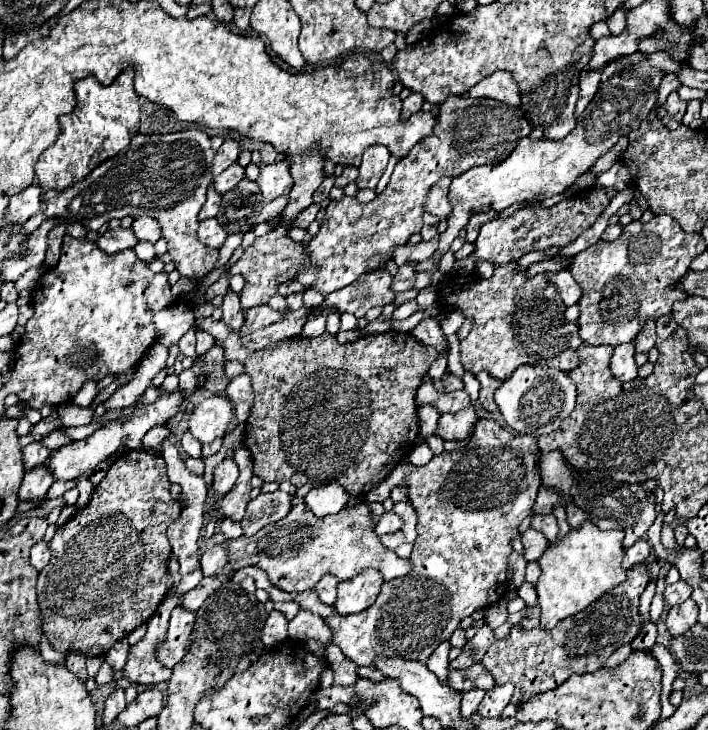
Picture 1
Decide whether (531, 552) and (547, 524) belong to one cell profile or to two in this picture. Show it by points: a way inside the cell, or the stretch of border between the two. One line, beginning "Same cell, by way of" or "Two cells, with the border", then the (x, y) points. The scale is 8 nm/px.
Two cells, with the border (531, 527), (542, 532), (542, 534), (546, 536), (549, 542)

